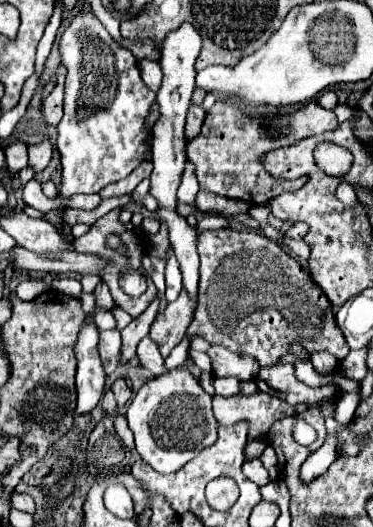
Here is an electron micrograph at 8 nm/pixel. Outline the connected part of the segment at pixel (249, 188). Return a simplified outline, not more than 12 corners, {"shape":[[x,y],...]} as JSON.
{"shape":[[225,102],[187,144],[201,190],[267,204],[307,178],[273,178],[259,158],[337,126],[309,102],[247,118]]}

